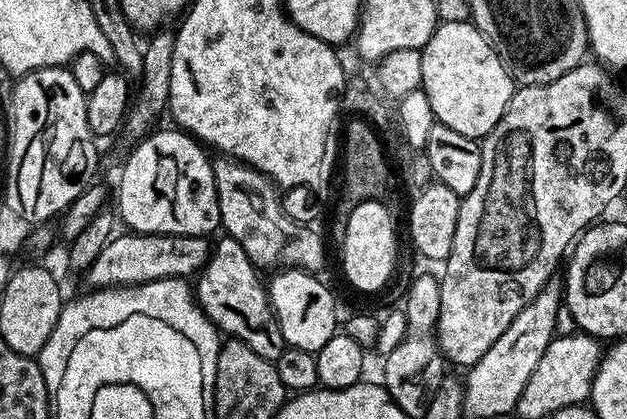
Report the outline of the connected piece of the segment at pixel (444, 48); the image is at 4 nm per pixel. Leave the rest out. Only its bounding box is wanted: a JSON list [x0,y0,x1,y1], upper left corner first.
[421,22,514,141]

